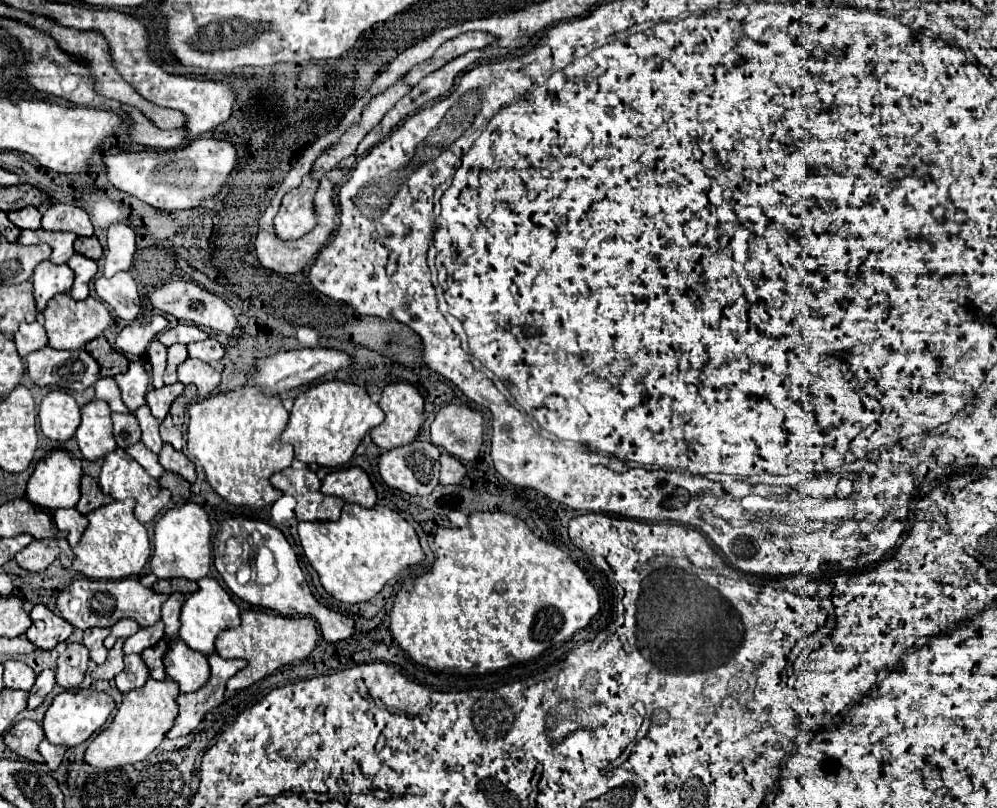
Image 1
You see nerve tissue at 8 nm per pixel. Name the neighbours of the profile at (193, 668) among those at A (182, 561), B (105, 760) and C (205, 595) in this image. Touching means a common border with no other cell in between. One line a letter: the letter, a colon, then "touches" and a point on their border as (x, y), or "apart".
A: apart
B: touches (164, 668)
C: touches (191, 647)

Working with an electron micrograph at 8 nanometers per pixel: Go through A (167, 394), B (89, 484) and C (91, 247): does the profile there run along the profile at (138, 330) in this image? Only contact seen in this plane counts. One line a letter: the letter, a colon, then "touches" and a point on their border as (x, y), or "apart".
A: apart
B: apart
C: apart

